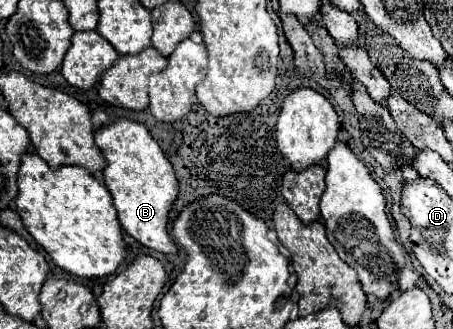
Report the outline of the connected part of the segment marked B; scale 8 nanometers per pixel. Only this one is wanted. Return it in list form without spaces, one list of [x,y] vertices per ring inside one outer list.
[[[127,117],[101,125],[95,131],[95,143],[107,161],[107,167],[103,169],[103,183],[111,191],[123,229],[145,247],[161,253],[177,253],[167,231],[167,221],[179,187],[173,165],[167,161],[159,143],[149,135],[143,123],[135,123]]]

